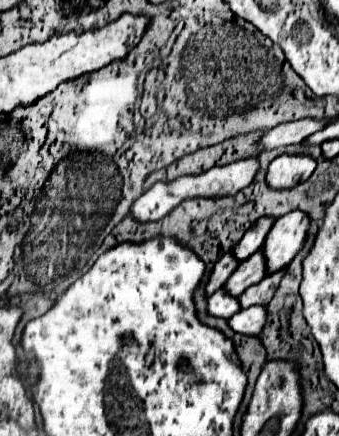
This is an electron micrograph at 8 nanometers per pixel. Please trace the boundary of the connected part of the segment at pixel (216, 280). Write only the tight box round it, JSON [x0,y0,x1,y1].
[207,252,239,296]

